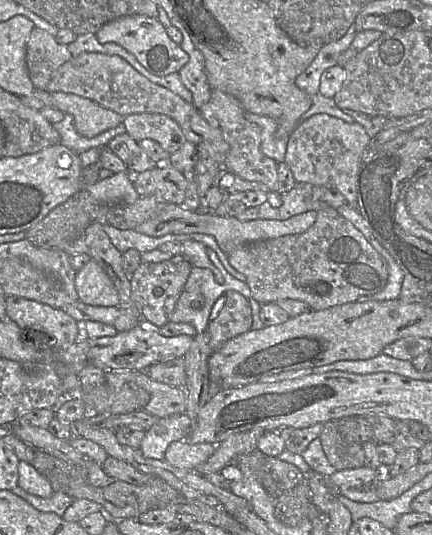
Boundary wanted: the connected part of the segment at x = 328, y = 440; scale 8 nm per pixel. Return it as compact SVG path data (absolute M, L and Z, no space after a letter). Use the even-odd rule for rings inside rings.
M335 421L323 424L319 439L329 463L336 471L365 466L362 444L346 441L339 433Z

